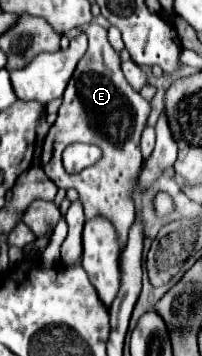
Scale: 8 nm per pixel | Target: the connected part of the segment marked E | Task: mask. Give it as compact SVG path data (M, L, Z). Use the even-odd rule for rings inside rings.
M90 23L86 29L90 47L80 59L58 111L58 119L44 139L42 149L42 169L50 181L60 189L76 189L84 205L86 219L96 219L96 215L106 215L114 229L118 231L118 243L126 247L128 231L135 220L132 203L132 185L138 169L142 166L140 153L140 133L150 115L150 103L134 91L120 69L120 55L112 49L106 39L106 31ZM70 143L92 143L102 149L102 159L94 165L82 169L80 173L66 173L62 167L62 151Z

